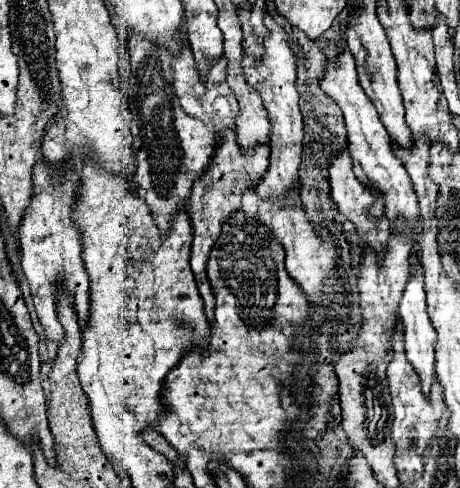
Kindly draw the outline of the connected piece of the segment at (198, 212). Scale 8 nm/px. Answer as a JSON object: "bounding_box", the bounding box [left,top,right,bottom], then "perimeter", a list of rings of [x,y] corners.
{"bounding_box":[187,133,269,323],"perimeter":[[[227,133],[225,141],[219,145],[217,153],[215,153],[215,161],[211,165],[211,169],[207,169],[207,173],[195,181],[195,189],[191,191],[191,201],[189,201],[189,209],[187,215],[191,219],[191,227],[193,227],[193,245],[191,245],[191,269],[195,273],[197,279],[197,287],[201,293],[201,299],[205,303],[205,315],[207,321],[211,323],[213,311],[215,311],[215,297],[211,293],[211,283],[207,281],[207,261],[209,261],[209,253],[215,245],[215,241],[219,239],[221,227],[227,221],[227,217],[231,217],[231,213],[235,213],[241,207],[241,197],[247,189],[255,189],[259,179],[263,177],[263,171],[267,171],[269,165],[269,145],[259,145],[259,149],[251,149],[251,151],[243,151],[235,141],[235,133]]]}

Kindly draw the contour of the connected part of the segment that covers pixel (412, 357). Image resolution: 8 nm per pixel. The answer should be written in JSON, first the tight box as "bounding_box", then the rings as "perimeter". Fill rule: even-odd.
{"bounding_box":[399,253,437,395],"perimeter":[[[419,253],[413,255],[413,271],[411,271],[411,277],[409,277],[407,285],[405,285],[403,299],[399,303],[399,315],[401,315],[401,323],[403,323],[403,339],[405,339],[407,359],[415,367],[419,379],[421,379],[423,393],[427,395],[431,385],[433,385],[433,381],[435,381],[435,343],[437,343],[437,333],[435,333],[435,327],[431,325],[431,321],[427,317],[425,291],[423,291],[423,267],[419,267]]]}

